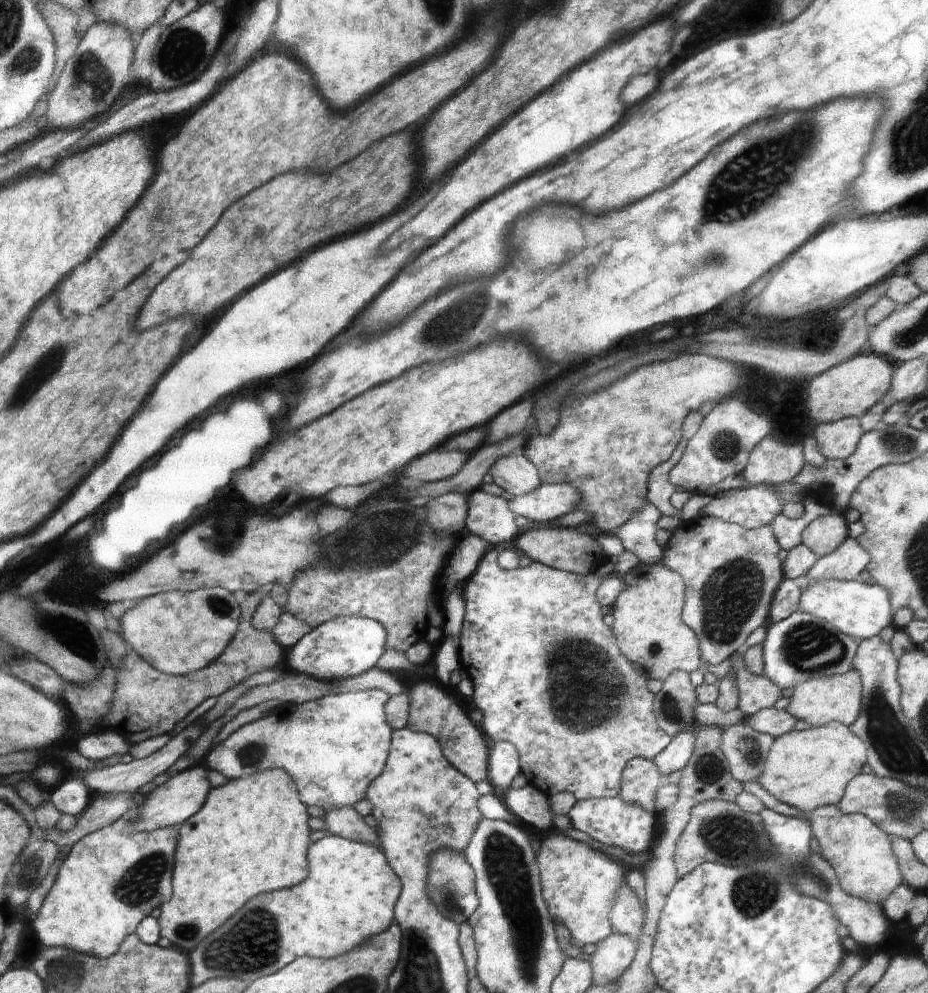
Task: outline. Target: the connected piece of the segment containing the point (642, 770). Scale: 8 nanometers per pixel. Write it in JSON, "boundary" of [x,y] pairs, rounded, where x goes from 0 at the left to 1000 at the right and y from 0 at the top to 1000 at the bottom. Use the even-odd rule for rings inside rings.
{"boundary":[[[681,763],[671,775],[670,799],[673,808],[685,809],[695,816],[707,819],[706,801],[716,787],[705,767],[691,763]]]}

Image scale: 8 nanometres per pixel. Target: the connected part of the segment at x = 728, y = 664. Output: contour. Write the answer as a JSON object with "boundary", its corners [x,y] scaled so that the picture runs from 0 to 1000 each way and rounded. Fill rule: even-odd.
{"boundary":[[[801,657],[794,663],[779,666],[776,670],[759,671],[756,676],[765,675],[774,684],[778,684],[786,676],[792,679],[792,687],[796,698],[796,713],[804,722],[810,722],[820,714],[834,712],[843,702],[842,694],[822,680],[809,679],[801,669]]]}

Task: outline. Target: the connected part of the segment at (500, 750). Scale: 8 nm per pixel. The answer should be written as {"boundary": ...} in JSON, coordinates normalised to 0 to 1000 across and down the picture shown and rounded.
{"boundary":[[[547,747],[534,749],[534,753],[530,755],[530,783],[526,783],[526,788],[534,796],[545,800],[550,796],[550,788],[554,785],[554,781],[558,777],[560,777],[560,773],[558,773],[556,753]]]}

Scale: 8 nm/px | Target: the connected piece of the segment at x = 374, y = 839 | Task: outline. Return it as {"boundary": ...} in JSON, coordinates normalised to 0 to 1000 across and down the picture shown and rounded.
{"boundary":[[[363,813],[351,817],[348,823],[351,828],[351,836],[358,841],[364,841],[380,848],[409,852],[407,836],[394,830],[380,813]]]}

